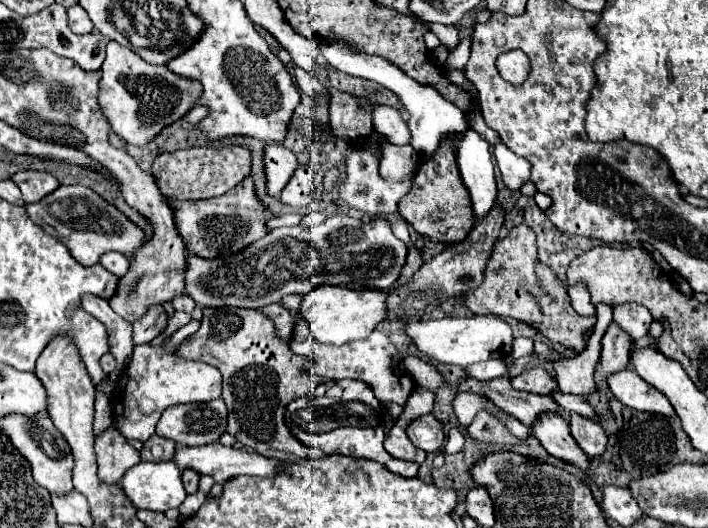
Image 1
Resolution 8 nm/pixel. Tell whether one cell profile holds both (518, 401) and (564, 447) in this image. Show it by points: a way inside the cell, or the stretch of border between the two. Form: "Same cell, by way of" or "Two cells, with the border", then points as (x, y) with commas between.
Two cells, with the border (532, 427), (536, 423), (536, 420), (538, 420), (538, 418), (543, 413), (561, 413), (561, 415), (566, 416)

